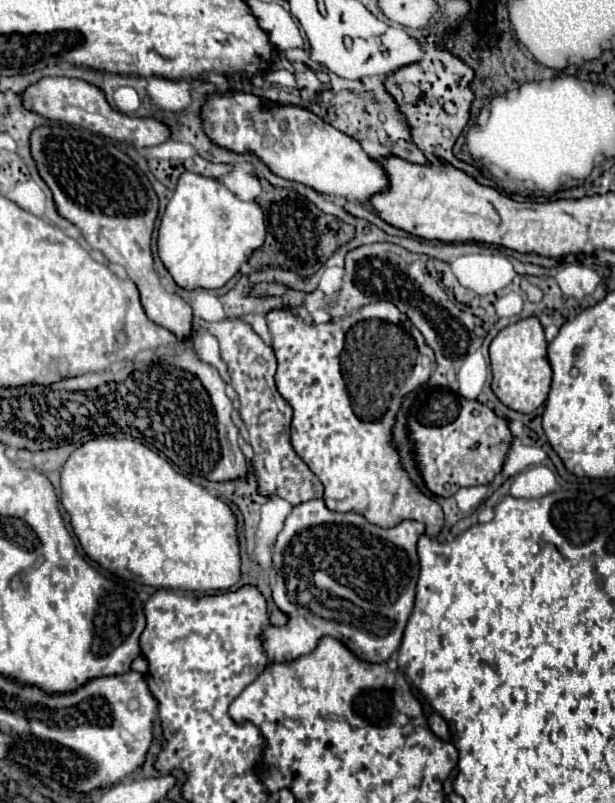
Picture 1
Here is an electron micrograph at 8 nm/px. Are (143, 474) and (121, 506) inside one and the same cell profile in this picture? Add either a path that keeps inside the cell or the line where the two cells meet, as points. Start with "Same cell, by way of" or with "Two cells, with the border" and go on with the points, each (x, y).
Same cell, by way of (132, 491)

